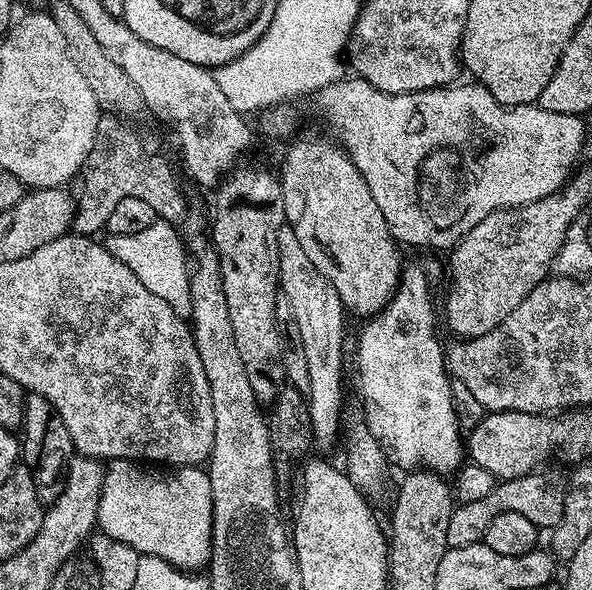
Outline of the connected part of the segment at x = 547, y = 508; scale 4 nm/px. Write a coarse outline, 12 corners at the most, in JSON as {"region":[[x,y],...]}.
{"region":[[544,472],[494,484],[458,504],[449,548],[484,542],[495,515],[519,511],[538,530],[563,515],[565,490]]}

